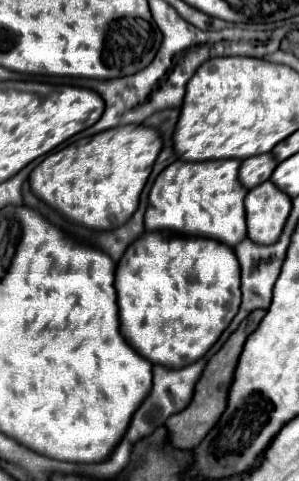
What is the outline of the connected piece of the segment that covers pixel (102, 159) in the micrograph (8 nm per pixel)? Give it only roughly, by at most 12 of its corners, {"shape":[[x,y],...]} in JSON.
{"shape":[[124,125],[48,155],[30,189],[68,221],[124,225],[160,153]]}

